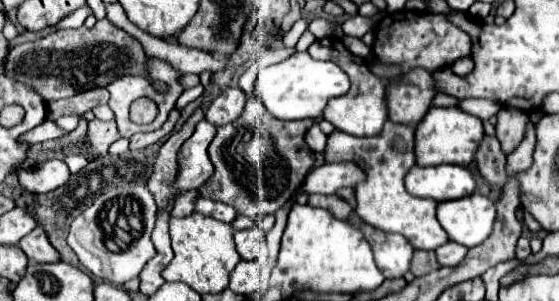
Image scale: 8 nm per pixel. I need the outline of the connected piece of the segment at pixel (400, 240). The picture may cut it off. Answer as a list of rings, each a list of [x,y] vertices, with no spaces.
[[[360,223],[360,227],[362,231],[366,231],[366,239],[370,239],[370,245],[374,247],[374,259],[384,277],[386,279],[404,277],[404,273],[410,271],[414,247],[402,235],[384,233],[366,223]]]

